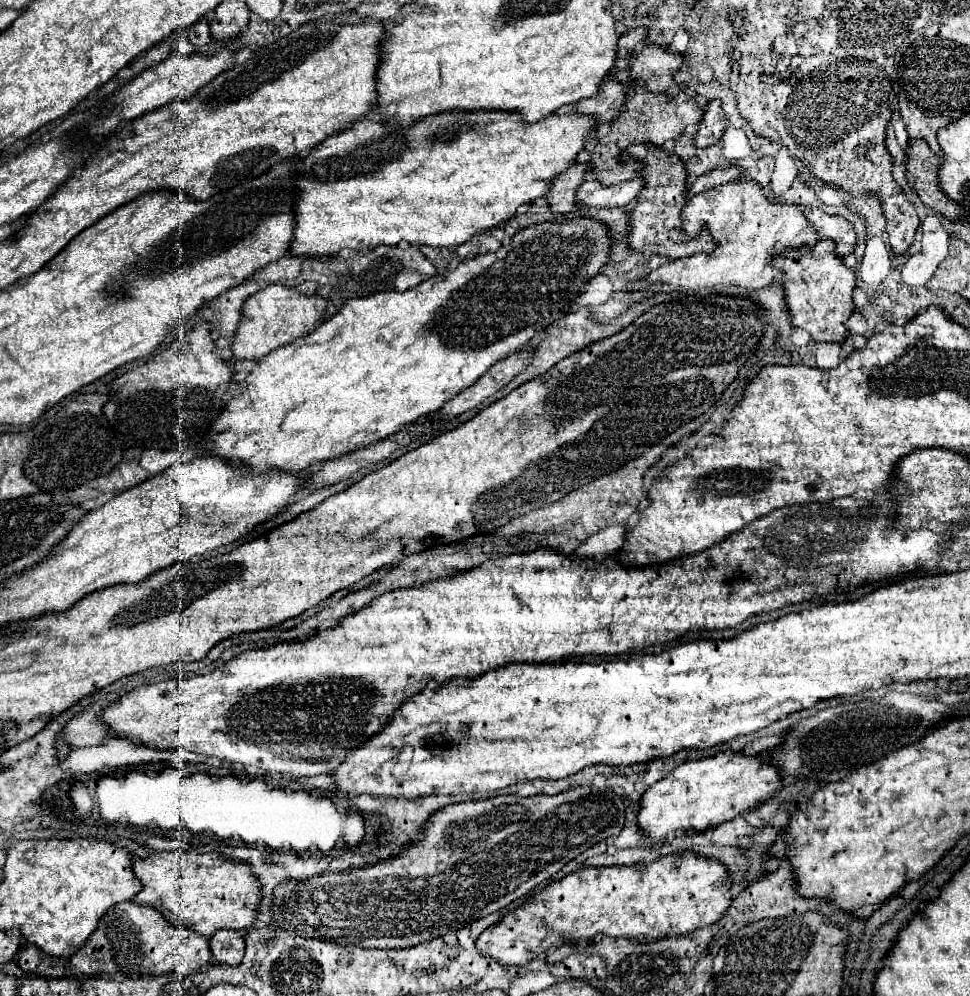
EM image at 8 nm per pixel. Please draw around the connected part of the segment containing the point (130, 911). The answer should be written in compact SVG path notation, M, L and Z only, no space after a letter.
M123 901L113 905L101 919L93 935L85 945L69 957L45 955L39 947L29 945L19 951L17 965L25 973L35 973L41 977L79 977L79 975L115 975L143 977L143 975L163 975L179 973L193 975L209 960L209 940L193 933L191 929L171 925L159 909L151 905L139 905L135 901Z

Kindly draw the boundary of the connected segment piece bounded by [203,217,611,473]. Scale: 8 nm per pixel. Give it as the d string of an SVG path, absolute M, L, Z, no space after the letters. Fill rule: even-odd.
M581 217L581 219L573 219L573 221L565 221L565 223L539 223L535 227L527 227L523 231L519 231L511 239L511 243L499 247L497 253L485 253L485 255L477 255L475 259L465 259L451 273L449 271L439 273L439 275L419 283L415 289L409 289L403 293L401 291L383 291L383 293L375 293L375 295L361 297L361 299L349 299L337 315L333 315L329 321L321 323L309 335L303 335L301 339L291 341L287 347L279 347L277 351L271 351L269 355L265 355L265 359L261 359L257 363L257 367L245 377L245 381L237 383L237 391L229 397L229 403L225 405L221 415L211 423L211 427L205 435L205 441L203 441L205 453L209 457L229 459L233 465L245 465L245 467L249 467L251 473L267 473L269 469L287 471L287 473L307 473L317 463L323 463L323 461L341 457L345 453L369 447L377 441L383 441L385 437L401 431L403 425L411 425L419 417L431 415L437 409L441 409L443 403L449 401L453 395L471 387L485 371L489 371L489 367L493 363L505 359L507 355L511 355L515 351L521 351L529 343L529 339L533 339L535 333L539 333L543 327L553 323L553 319L565 317L565 311L569 309L571 301L579 295L579 291L587 283L587 279L597 275L601 271L601 267L607 263L609 247L611 247L611 237L609 237L607 227L601 221Z

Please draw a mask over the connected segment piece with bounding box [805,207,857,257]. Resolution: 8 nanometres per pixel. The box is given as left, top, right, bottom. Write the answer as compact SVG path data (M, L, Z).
M809 207L805 211L807 221L813 225L813 229L817 231L817 235L827 237L835 243L835 251L837 255L849 255L855 249L855 231L853 225L849 221L845 221L843 217L835 217L835 215L827 215L817 207Z

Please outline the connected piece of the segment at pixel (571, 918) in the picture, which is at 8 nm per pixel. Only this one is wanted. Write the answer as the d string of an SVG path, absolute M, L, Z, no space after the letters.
M681 851L629 867L577 869L549 883L541 891L541 899L545 899L541 907L533 907L533 901L525 903L513 913L507 913L497 925L487 927L477 939L477 949L497 959L497 963L525 965L541 949L549 951L565 943L585 943L597 933L625 939L635 935L647 935L651 939L687 935L719 921L729 909L733 895L731 877L721 861L705 859L693 851Z

